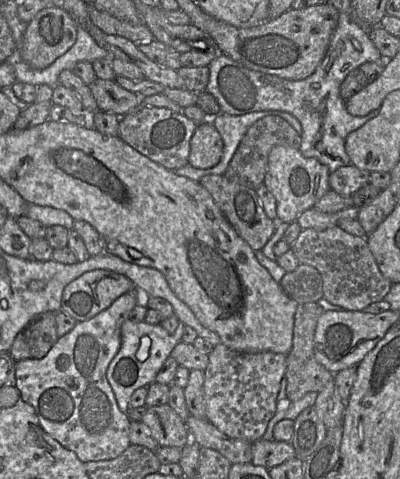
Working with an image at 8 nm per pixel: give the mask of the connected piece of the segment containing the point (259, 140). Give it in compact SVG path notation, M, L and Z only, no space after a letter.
M275 115L263 117L247 130L224 175L256 190L264 183L270 150L277 145L300 150L301 143L300 134L285 119Z

